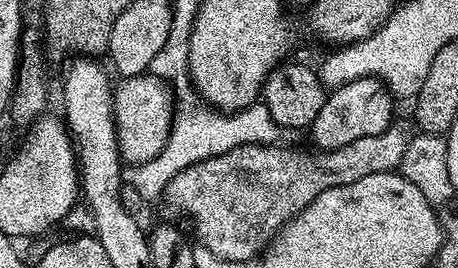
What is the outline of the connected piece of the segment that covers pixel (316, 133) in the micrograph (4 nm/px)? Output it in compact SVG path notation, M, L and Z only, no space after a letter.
M374 78L353 80L344 86L334 87L328 93L325 104L321 104L317 120L313 120L309 127L311 138L315 141L314 149L336 150L345 144L353 144L353 140L361 140L361 136L377 136L377 132L385 132L393 125L391 102L391 91Z

